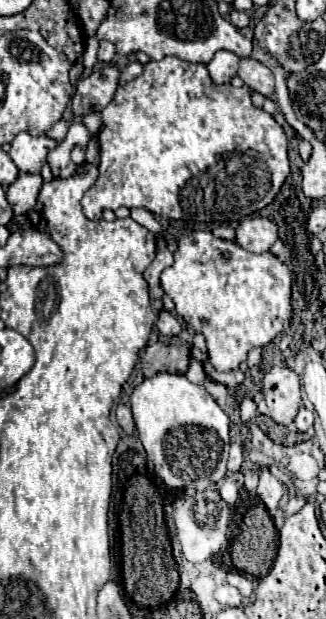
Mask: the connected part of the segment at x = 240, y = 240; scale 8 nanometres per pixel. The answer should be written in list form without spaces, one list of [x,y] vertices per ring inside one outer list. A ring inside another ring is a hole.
[[[250,217],[242,221],[236,229],[236,243],[252,253],[270,251],[276,239],[278,239],[278,227],[266,217]]]

